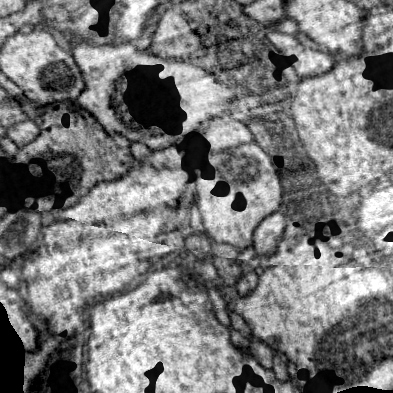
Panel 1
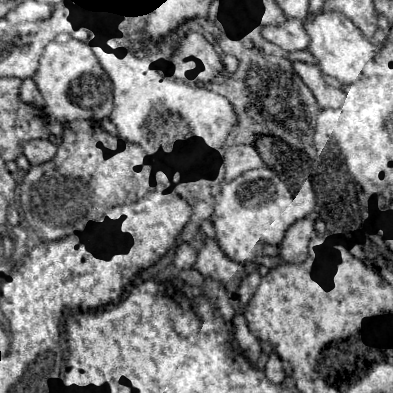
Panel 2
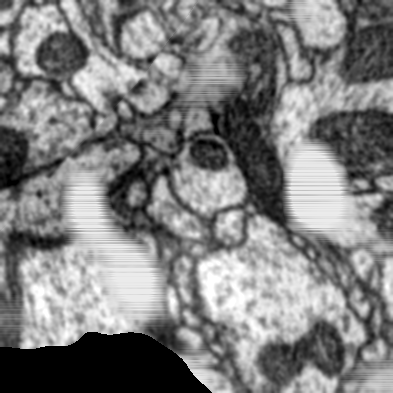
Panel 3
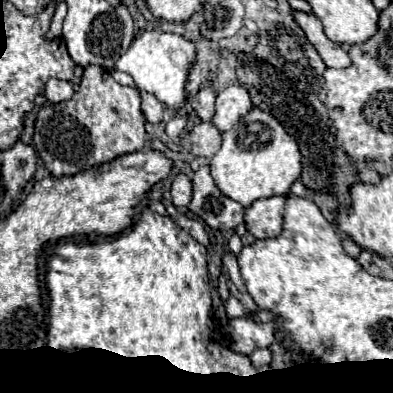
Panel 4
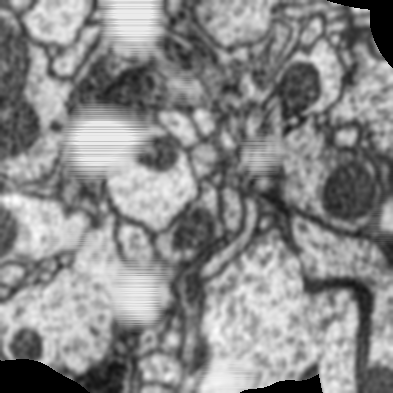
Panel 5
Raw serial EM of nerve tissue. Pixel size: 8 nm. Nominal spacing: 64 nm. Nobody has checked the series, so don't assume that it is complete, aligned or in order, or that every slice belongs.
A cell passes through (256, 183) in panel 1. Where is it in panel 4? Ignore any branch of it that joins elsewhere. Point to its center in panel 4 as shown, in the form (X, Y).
(257, 162)

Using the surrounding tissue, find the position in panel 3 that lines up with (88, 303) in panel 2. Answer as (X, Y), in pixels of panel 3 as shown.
(40, 241)

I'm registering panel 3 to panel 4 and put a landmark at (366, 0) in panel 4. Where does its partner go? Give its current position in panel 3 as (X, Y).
(331, 3)

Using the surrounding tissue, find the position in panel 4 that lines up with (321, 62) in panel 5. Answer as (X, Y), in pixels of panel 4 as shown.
(88, 10)

